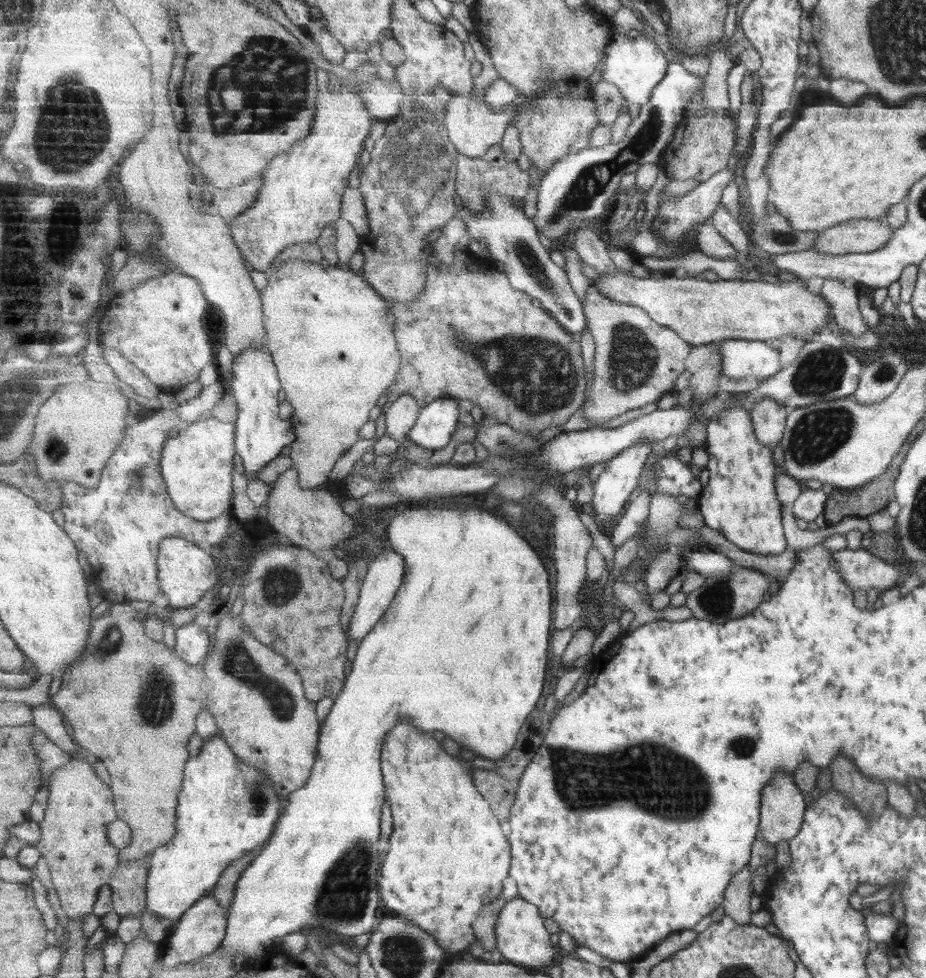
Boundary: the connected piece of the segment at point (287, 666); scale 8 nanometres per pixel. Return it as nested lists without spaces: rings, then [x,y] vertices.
[[[227,612],[223,616],[217,625],[215,644],[210,650],[205,670],[207,678],[213,680],[213,692],[209,694],[207,708],[218,720],[219,734],[240,759],[265,773],[277,786],[279,794],[289,796],[303,788],[310,780],[318,758],[322,722],[318,717],[318,704],[306,697],[302,676],[295,665],[246,632],[241,613],[235,617]]]

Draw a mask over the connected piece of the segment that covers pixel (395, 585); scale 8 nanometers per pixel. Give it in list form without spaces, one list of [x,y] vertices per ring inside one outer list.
[[[390,544],[390,551],[379,555],[371,562],[368,574],[361,587],[360,599],[353,615],[350,632],[347,632],[348,642],[361,642],[374,628],[375,625],[385,616],[390,609],[391,603],[397,596],[404,577],[406,576],[406,563],[403,562],[403,555],[395,550]]]

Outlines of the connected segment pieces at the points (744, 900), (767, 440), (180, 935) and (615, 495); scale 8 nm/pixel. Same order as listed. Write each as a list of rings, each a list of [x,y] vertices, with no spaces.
[[[748,865],[731,877],[731,880],[725,887],[725,896],[723,896],[723,913],[733,920],[735,923],[748,924],[749,916],[749,896],[751,896],[751,888],[749,888],[749,880],[751,873]]]
[[[770,398],[758,400],[750,409],[755,439],[759,445],[773,449],[780,443],[787,410]]]
[[[208,894],[199,900],[183,915],[176,930],[169,936],[168,946],[176,951],[181,962],[199,962],[210,954],[220,950],[227,933],[228,910],[213,895]]]
[[[643,441],[643,443],[631,446],[631,449],[625,449],[605,464],[603,472],[594,482],[592,502],[592,510],[594,510],[594,516],[592,517],[600,529],[603,530],[603,526],[611,523],[612,519],[617,520],[627,507],[625,502],[629,503],[640,490],[641,482],[639,480],[641,480],[641,474],[643,474],[643,468],[647,464],[649,454],[653,452],[653,445],[655,443],[651,443],[651,441]]]

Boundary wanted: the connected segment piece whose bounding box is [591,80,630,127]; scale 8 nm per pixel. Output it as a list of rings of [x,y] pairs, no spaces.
[[[599,81],[591,88],[591,96],[596,102],[596,111],[602,124],[612,127],[619,118],[622,106],[629,106],[628,100],[623,97],[614,83]]]

